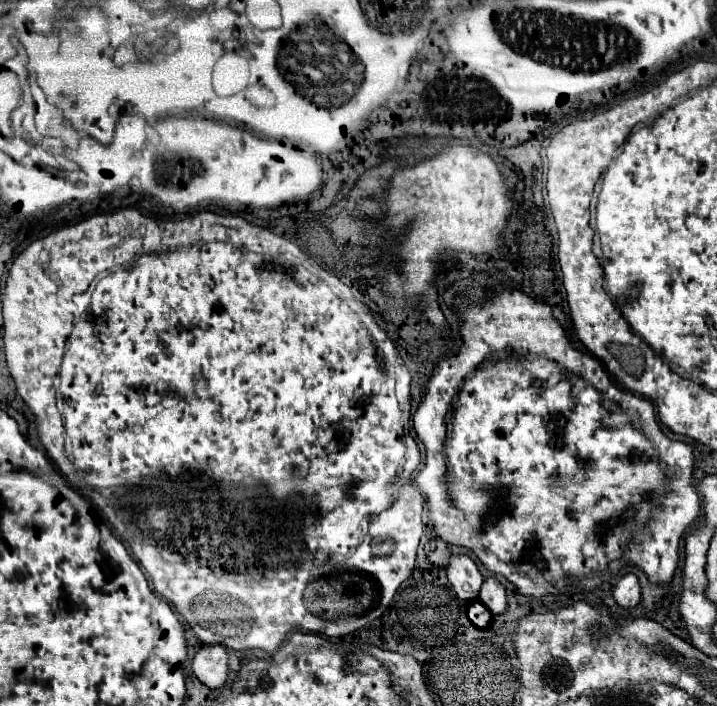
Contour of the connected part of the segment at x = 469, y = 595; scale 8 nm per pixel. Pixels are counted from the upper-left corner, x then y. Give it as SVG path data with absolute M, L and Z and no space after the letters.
M464 553L452 555L444 569L446 569L446 575L448 575L456 595L462 601L478 599L478 591L482 585L482 573L468 555L464 555Z

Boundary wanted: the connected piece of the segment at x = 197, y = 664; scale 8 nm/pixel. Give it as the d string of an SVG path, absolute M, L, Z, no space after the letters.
M200 645L192 659L192 671L210 689L222 687L228 675L226 649L222 645Z

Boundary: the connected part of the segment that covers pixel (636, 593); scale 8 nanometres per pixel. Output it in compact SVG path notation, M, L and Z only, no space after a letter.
M626 573L614 587L614 599L620 607L636 607L640 601L640 581L634 573Z

